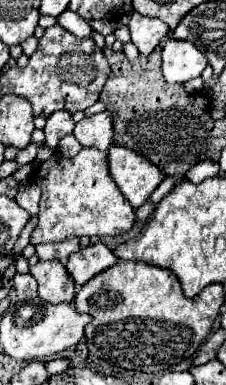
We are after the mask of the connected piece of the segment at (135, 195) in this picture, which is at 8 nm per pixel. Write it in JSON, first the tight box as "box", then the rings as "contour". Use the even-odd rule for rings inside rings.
{"box":[108,145,164,209],"contour":[[[112,145],[108,149],[108,167],[118,189],[122,191],[122,195],[130,201],[134,209],[144,205],[148,195],[164,179],[160,169],[152,167],[148,159],[120,145]]]}

